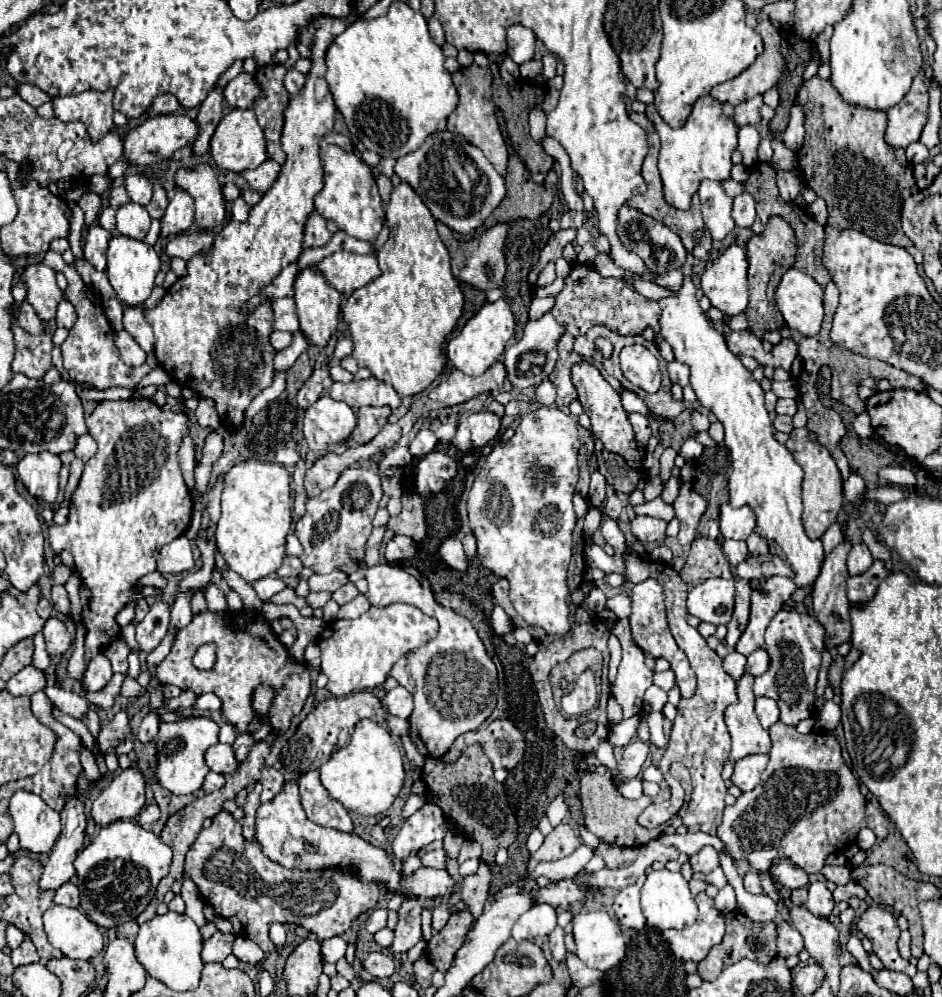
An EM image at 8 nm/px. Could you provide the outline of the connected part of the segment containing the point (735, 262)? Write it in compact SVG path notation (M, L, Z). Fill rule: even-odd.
M731 244L715 262L711 268L707 268L701 276L701 290L703 294L711 300L711 306L715 306L717 310L721 310L723 314L735 316L745 312L747 308L747 256L745 256L745 248Z

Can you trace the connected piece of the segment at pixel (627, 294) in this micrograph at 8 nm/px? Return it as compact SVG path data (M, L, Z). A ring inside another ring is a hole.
M581 262L571 264L571 270L565 278L565 286L557 294L555 304L549 312L555 316L555 320L559 320L559 324L565 326L565 332L557 344L559 358L557 358L555 370L549 376L549 380L557 388L557 400L555 400L557 406L569 406L569 402L577 398L575 386L571 382L569 350L573 348L573 342L579 334L585 334L595 324L603 324L617 334L641 334L645 328L659 330L659 302L657 300L649 300L641 296L637 290L633 290L629 284L625 284L625 280L605 278L599 272L595 272L593 266L587 266Z

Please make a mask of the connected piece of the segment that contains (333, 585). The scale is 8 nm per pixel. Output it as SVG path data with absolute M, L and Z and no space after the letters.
M335 568L335 572L329 572L329 574L313 574L309 578L309 590L311 592L321 592L321 590L335 592L347 582L349 582L349 574L343 572L341 568Z

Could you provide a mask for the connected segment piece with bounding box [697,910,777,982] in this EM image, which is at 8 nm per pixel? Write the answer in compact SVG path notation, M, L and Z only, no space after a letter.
M729 912L725 914L725 924L727 924L727 932L723 936L723 942L715 948L711 948L711 952L697 964L697 972L703 980L715 980L725 966L731 966L735 962L739 962L741 958L749 958L749 960L757 960L759 964L769 964L775 956L777 956L777 946L775 946L775 922L753 922L749 920L745 914L741 912Z

